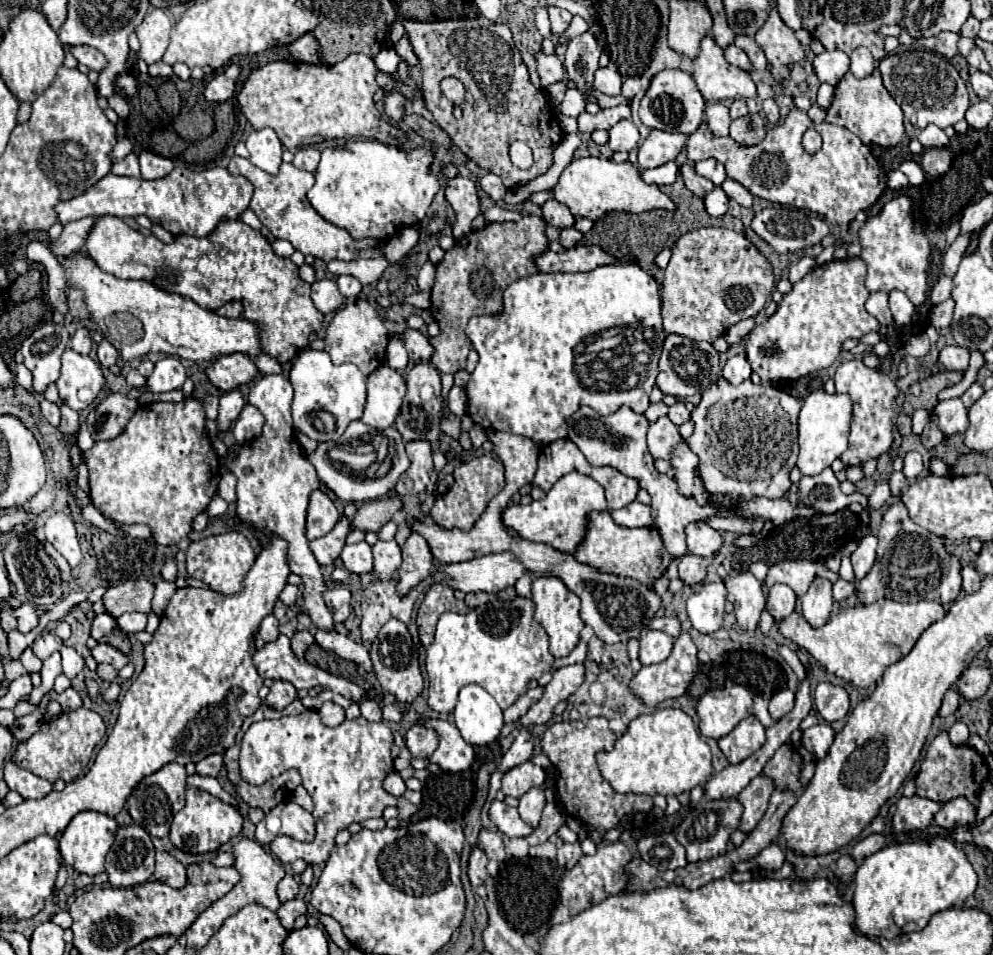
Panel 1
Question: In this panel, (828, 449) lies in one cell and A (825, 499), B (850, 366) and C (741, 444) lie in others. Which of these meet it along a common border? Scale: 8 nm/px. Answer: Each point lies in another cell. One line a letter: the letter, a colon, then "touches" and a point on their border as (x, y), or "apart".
A: touches (818, 473)
B: touches (850, 419)
C: touches (797, 432)

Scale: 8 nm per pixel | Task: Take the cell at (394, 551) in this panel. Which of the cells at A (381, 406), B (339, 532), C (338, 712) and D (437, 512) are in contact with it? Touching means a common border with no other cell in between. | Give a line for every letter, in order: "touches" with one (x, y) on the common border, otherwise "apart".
A: apart
B: apart
C: apart
D: apart

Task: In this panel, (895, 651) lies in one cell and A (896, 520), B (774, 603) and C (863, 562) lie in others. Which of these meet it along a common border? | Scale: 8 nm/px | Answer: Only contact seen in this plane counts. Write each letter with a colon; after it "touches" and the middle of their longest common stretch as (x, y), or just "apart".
A: touches (900, 601)
B: touches (787, 616)
C: apart

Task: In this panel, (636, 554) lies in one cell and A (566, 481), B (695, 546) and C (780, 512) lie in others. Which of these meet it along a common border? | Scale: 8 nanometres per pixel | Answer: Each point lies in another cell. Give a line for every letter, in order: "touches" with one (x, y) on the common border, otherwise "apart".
A: touches (586, 526)
B: apart
C: touches (663, 543)

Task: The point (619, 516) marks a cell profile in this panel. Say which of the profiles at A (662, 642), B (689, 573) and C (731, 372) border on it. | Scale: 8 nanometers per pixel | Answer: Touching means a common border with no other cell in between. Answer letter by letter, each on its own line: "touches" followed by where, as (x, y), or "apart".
A: apart
B: apart
C: apart

